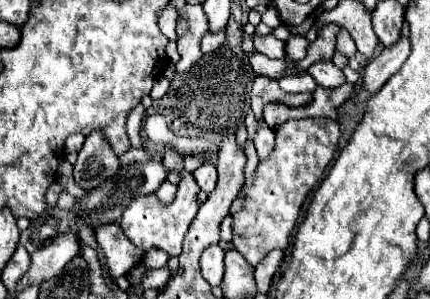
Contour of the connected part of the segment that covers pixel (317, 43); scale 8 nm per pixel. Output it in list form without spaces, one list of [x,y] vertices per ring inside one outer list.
[[[335,23],[325,25],[319,31],[317,39],[307,47],[307,57],[297,63],[297,69],[305,71],[305,69],[309,69],[309,65],[313,65],[317,61],[329,61],[335,53],[335,35],[337,35],[337,31],[339,31],[339,25],[335,25]]]

